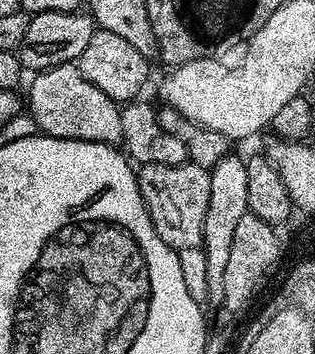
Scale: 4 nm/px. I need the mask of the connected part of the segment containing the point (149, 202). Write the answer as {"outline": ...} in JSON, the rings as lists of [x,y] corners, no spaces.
{"outline":[[[142,164],[136,169],[139,182],[139,194],[143,194],[143,202],[149,211],[151,222],[163,238],[175,250],[181,248],[201,248],[203,238],[203,218],[207,218],[207,202],[211,198],[211,182],[209,181],[209,169],[200,168],[197,164]]]}

